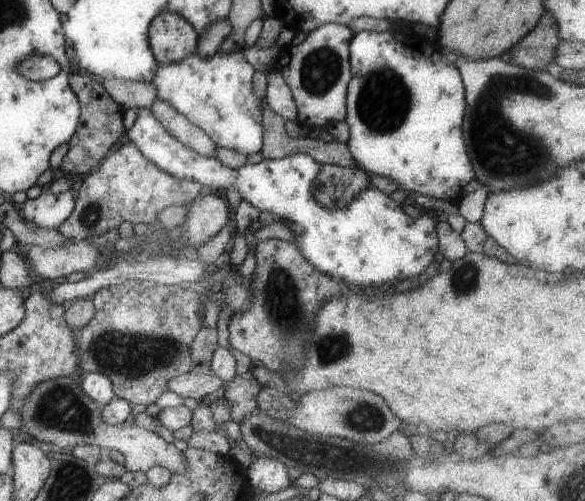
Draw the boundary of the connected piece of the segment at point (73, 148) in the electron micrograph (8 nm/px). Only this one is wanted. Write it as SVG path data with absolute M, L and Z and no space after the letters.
M80 71L71 74L69 80L73 92L79 99L80 113L75 132L68 142L68 152L63 157L59 170L69 172L71 178L78 178L79 174L87 174L95 169L111 150L111 146L126 133L123 127L125 109L111 98L99 76Z

